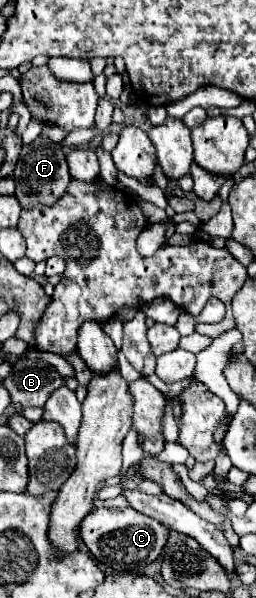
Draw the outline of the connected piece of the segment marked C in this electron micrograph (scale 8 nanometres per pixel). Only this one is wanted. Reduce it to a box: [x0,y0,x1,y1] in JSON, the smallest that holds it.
[80,508,168,572]

